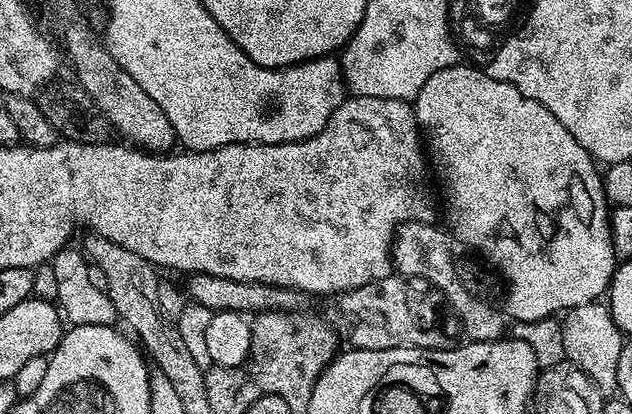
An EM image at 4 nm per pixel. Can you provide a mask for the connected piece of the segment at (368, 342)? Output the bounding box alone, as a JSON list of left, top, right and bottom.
[336,272,449,350]

